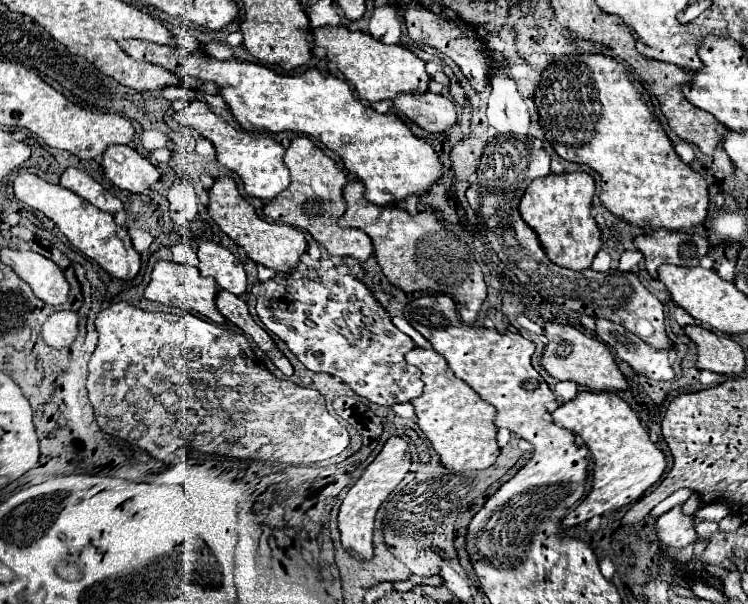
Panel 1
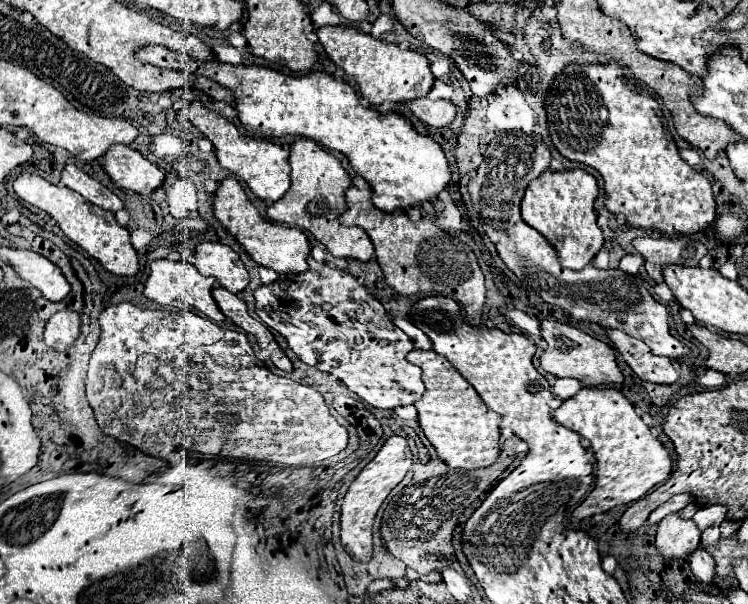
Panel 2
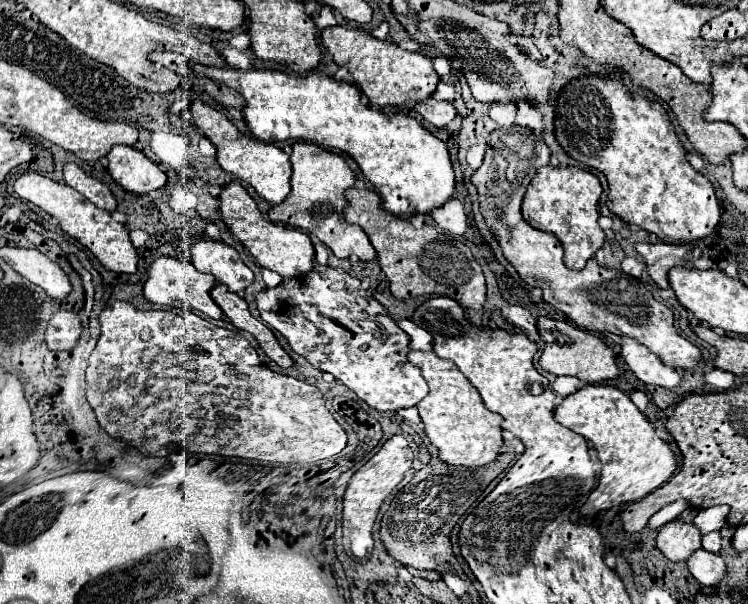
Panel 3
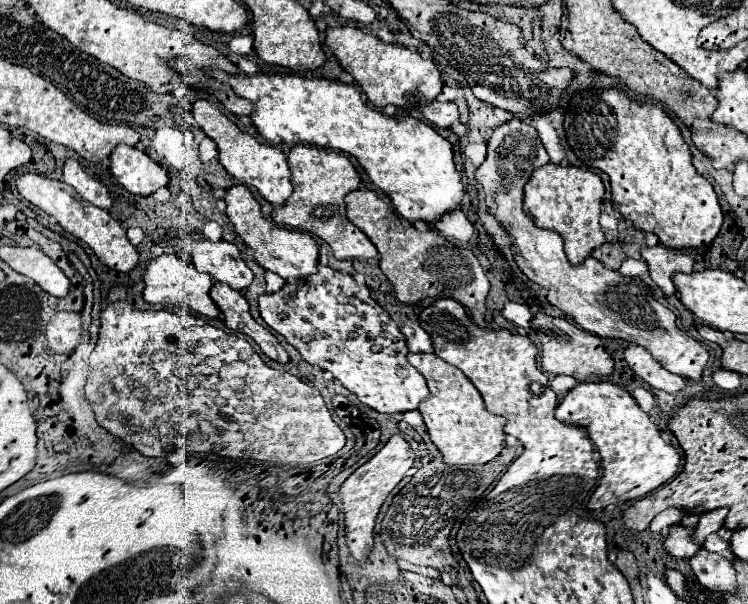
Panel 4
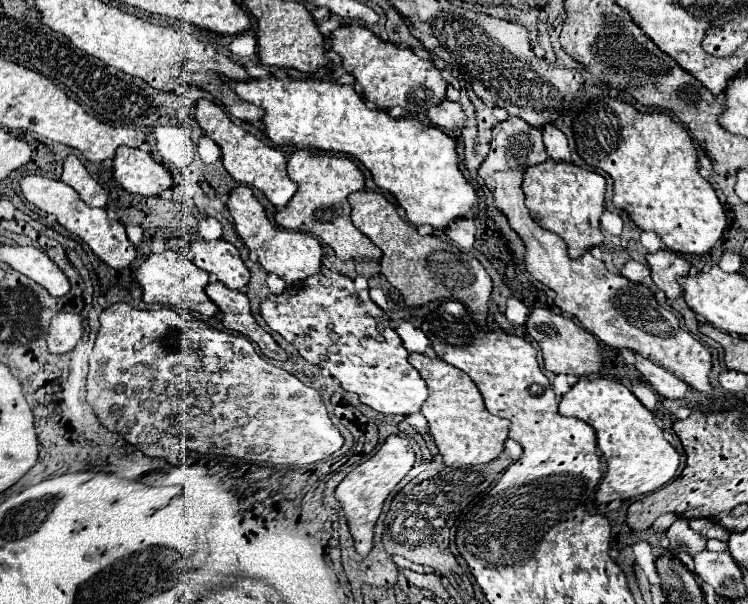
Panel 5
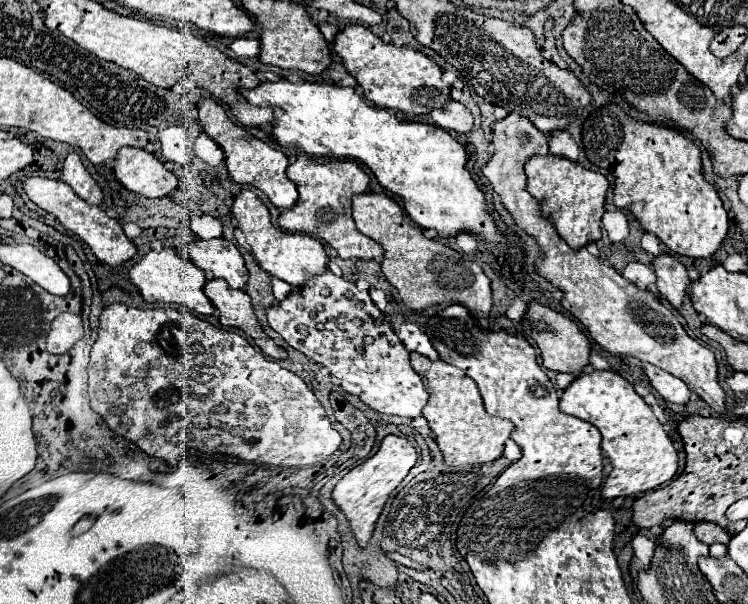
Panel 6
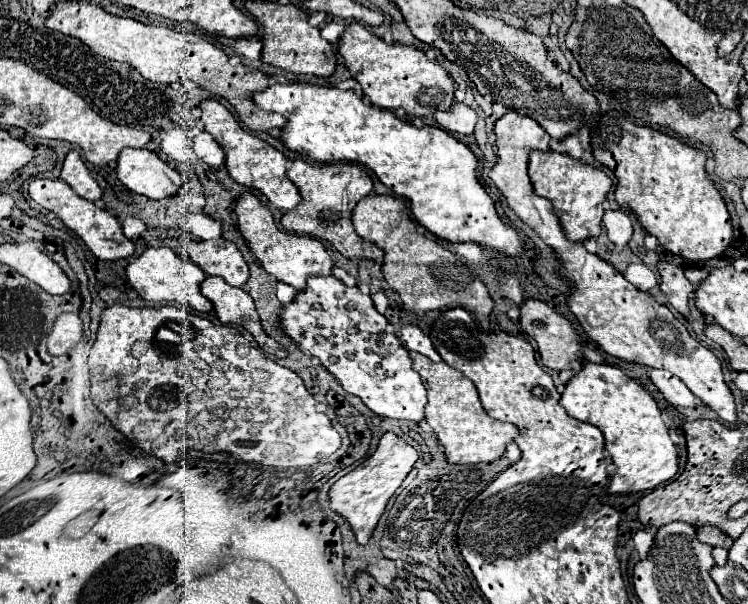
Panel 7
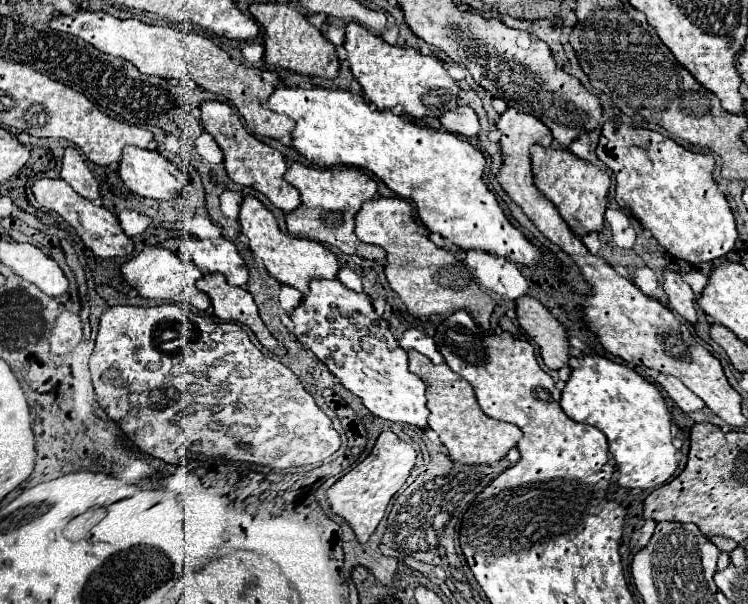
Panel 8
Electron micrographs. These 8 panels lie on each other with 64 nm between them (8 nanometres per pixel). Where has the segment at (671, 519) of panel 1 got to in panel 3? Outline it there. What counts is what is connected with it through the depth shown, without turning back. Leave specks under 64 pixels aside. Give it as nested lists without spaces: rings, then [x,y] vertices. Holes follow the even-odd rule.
[[[674,520],[660,528],[656,546],[668,560],[684,562],[694,554],[694,550],[702,548],[702,534],[694,524]]]

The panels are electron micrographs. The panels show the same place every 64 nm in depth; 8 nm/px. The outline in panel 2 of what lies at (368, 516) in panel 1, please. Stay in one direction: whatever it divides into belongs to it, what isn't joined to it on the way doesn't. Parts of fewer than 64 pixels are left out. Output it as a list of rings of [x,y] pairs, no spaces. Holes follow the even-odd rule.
[[[390,436],[380,452],[362,468],[362,472],[354,478],[350,484],[344,500],[342,500],[342,546],[344,550],[360,562],[370,560],[372,556],[372,524],[378,508],[382,506],[384,498],[392,492],[392,488],[406,476],[406,472],[412,466],[412,452],[408,448],[406,438],[402,436]]]

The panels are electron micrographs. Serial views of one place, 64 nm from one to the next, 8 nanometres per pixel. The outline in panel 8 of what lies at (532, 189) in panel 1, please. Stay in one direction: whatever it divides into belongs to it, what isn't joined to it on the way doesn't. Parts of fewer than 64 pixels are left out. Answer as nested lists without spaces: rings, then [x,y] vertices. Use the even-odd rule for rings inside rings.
[[[534,144],[530,148],[530,154],[538,190],[550,202],[554,202],[560,216],[574,230],[574,234],[584,236],[588,232],[600,232],[604,228],[604,210],[606,210],[606,196],[610,190],[610,176],[600,168],[596,168],[594,164],[576,158],[566,148],[552,148],[552,146],[542,148],[540,144]]]

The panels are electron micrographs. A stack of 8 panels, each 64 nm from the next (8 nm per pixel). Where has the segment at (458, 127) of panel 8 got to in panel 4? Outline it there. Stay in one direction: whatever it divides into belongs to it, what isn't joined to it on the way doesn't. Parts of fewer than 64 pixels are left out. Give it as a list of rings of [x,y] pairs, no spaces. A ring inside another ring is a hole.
[[[438,100],[426,104],[422,114],[430,124],[438,128],[450,128],[460,118],[458,106],[454,102],[438,102]]]

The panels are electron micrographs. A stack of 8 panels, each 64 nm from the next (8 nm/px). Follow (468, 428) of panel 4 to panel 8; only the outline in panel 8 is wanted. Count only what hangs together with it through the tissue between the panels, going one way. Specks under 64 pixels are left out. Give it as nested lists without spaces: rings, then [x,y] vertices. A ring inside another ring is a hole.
[[[408,350],[408,368],[426,384],[426,406],[430,410],[428,426],[440,436],[452,460],[463,465],[490,465],[504,458],[508,450],[514,448],[522,438],[522,430],[518,426],[486,416],[476,402],[472,386],[464,378],[458,378],[446,364],[436,366],[420,352]]]

